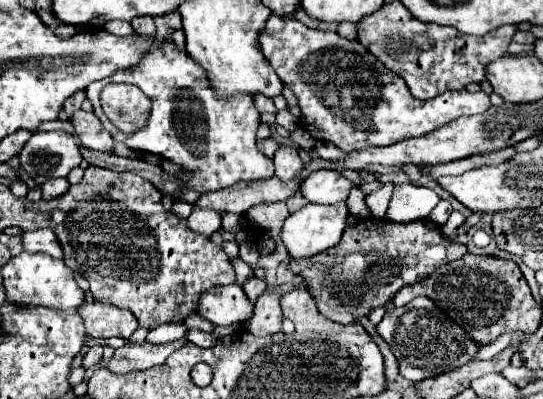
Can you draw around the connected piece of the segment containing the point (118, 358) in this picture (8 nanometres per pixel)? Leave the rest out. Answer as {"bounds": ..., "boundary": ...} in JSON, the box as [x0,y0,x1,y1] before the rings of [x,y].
{"bounds":[108,340,186,374],"boundary":[[[144,340],[142,344],[128,342],[122,348],[114,350],[112,360],[108,362],[108,368],[116,374],[126,374],[132,370],[146,370],[152,366],[160,366],[174,350],[184,346],[186,340],[176,340],[176,342],[166,342],[166,344],[152,344]]]}

